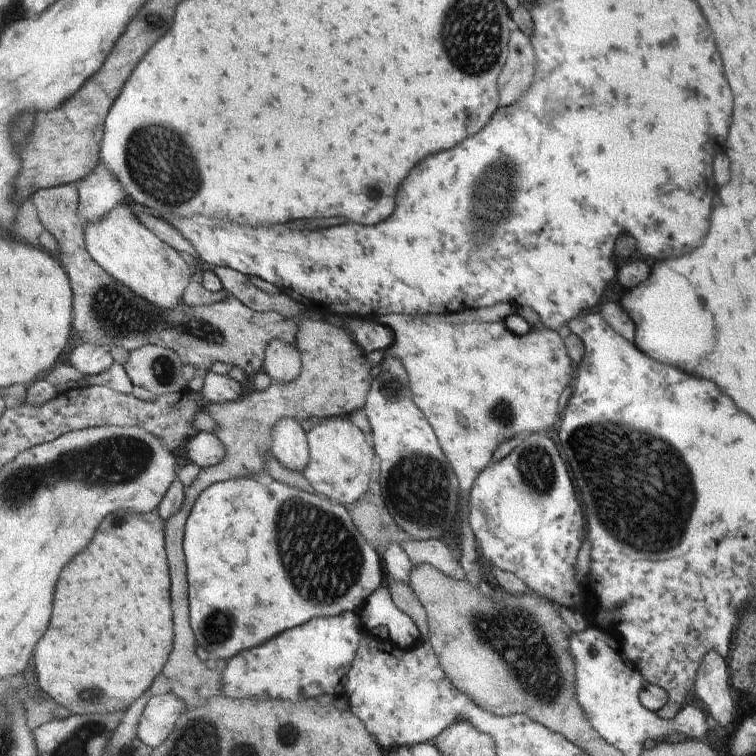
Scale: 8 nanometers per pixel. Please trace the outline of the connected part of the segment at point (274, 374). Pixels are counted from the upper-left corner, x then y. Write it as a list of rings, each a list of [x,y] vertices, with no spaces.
[[[280,340],[269,343],[263,370],[273,383],[290,383],[301,374],[301,356],[295,345]]]

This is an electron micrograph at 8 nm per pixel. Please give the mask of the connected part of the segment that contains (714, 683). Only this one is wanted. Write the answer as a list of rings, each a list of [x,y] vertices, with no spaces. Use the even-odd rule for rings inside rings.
[[[707,651],[702,656],[693,691],[719,726],[727,726],[731,722],[735,699],[725,658],[715,651]]]

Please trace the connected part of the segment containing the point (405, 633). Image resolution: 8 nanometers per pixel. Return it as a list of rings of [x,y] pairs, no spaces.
[[[386,585],[379,587],[366,600],[359,614],[368,631],[380,626],[389,628],[388,639],[402,649],[409,650],[423,641],[419,627],[395,604]]]

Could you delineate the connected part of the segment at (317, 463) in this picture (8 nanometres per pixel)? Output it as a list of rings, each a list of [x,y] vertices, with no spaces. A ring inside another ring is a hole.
[[[339,416],[325,419],[325,422],[314,424],[308,431],[310,461],[303,474],[309,479],[317,494],[342,505],[353,504],[361,500],[370,489],[373,472],[379,467],[380,458],[374,446],[369,446],[365,433],[349,421],[349,418],[344,420]]]

